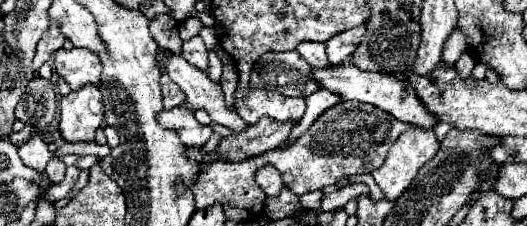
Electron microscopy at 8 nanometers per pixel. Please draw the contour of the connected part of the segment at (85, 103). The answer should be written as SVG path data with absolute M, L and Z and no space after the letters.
M86 85L60 101L60 135L68 143L94 143L96 129L104 121L104 103L98 87Z

